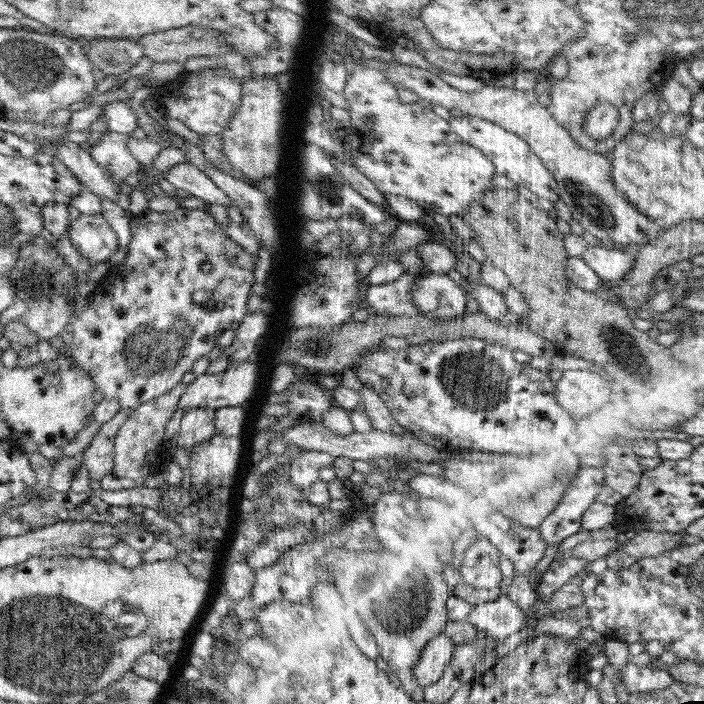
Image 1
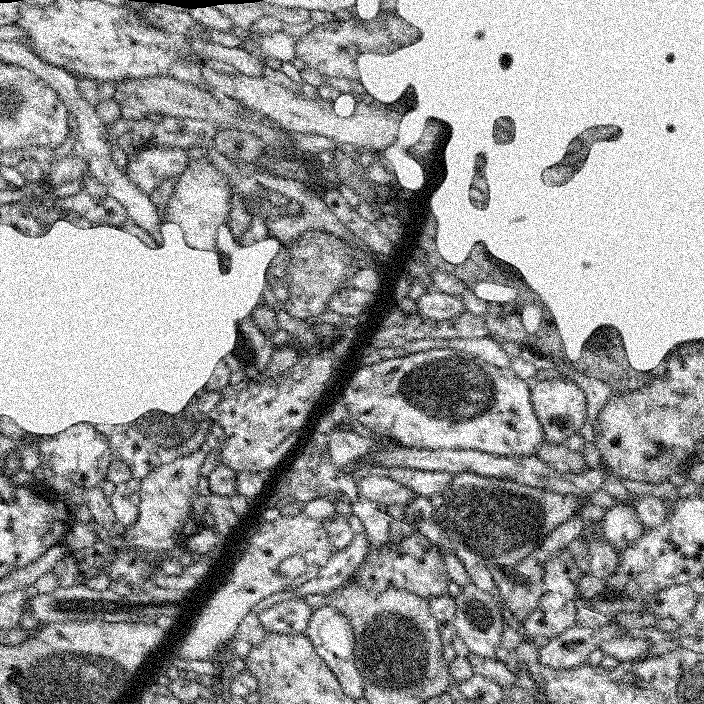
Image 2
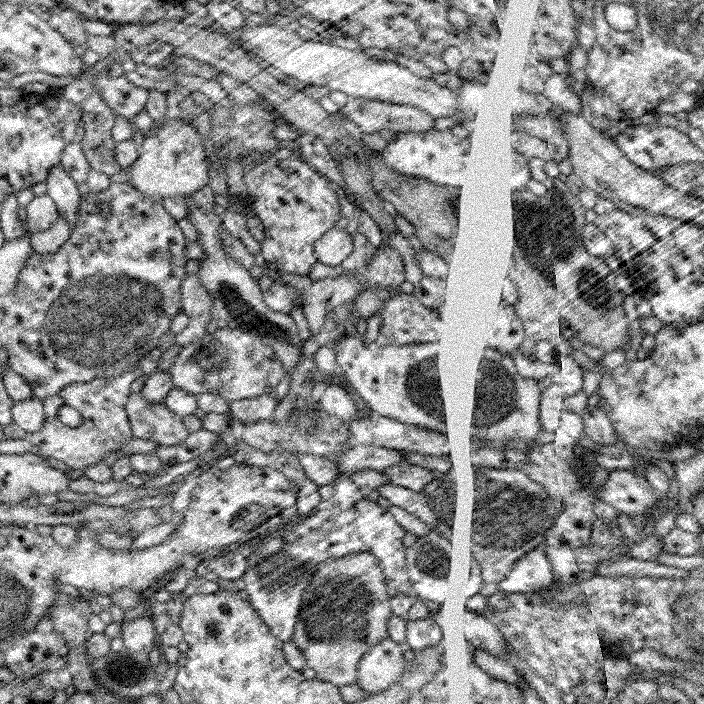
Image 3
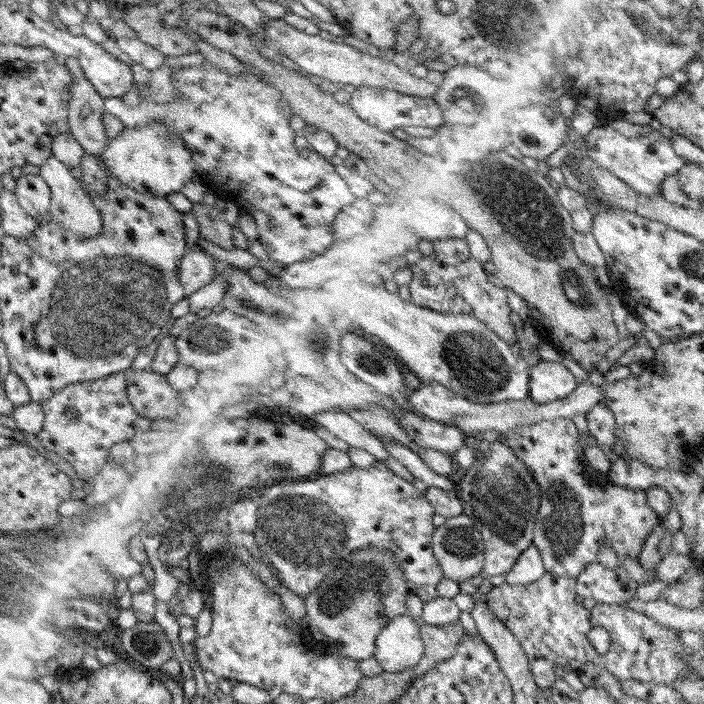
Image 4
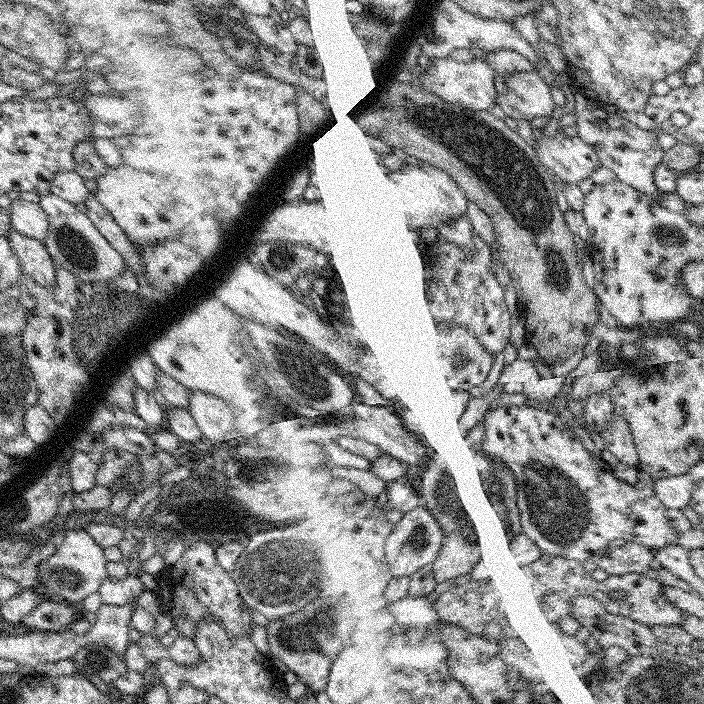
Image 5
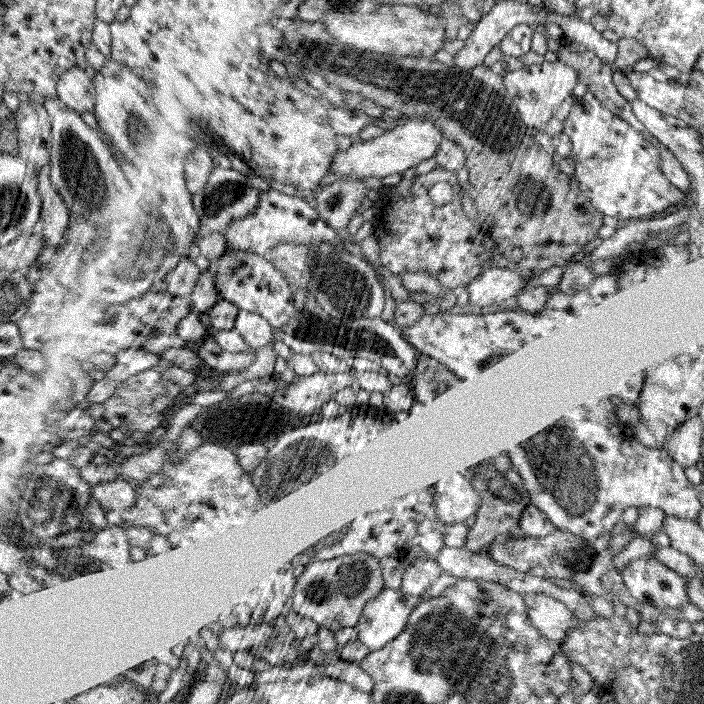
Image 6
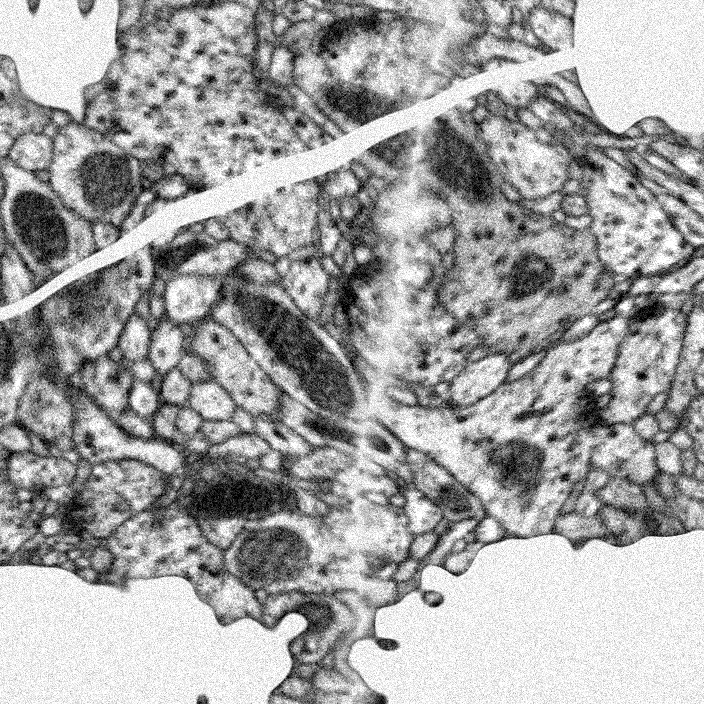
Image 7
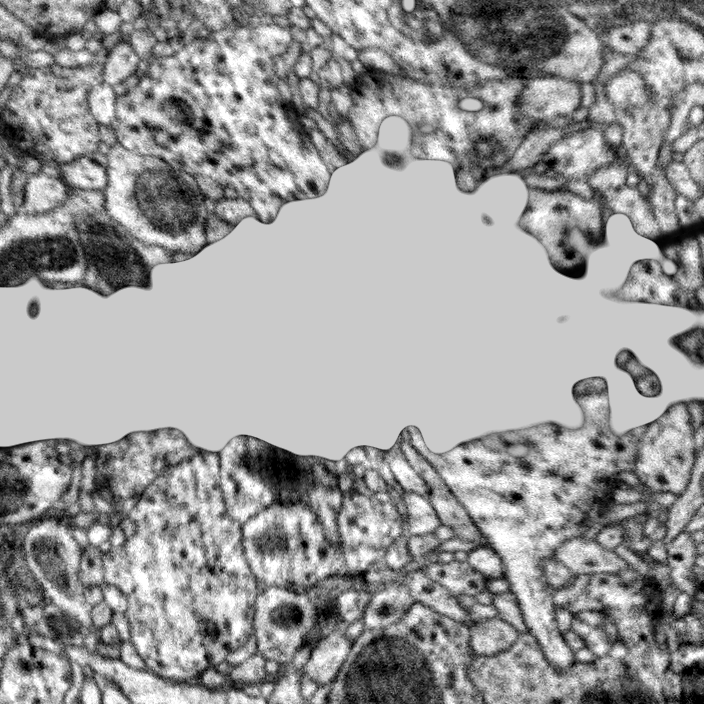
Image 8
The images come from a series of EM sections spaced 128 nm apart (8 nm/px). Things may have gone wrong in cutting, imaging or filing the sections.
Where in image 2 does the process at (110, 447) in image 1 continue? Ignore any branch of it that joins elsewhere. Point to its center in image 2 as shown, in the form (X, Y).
(126, 500)

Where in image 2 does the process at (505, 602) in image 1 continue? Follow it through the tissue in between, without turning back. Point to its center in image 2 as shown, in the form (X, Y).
(481, 691)

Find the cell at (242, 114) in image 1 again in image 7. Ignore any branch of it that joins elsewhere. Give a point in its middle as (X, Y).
(93, 178)

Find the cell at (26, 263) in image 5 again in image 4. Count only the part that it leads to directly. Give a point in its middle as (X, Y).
(15, 222)

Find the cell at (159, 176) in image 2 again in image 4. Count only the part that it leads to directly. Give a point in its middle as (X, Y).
(1, 17)

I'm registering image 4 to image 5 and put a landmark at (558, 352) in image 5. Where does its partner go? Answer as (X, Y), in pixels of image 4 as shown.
(582, 358)

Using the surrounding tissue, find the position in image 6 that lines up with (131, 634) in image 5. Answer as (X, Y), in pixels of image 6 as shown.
(136, 545)

